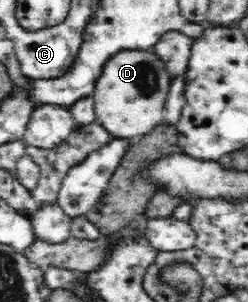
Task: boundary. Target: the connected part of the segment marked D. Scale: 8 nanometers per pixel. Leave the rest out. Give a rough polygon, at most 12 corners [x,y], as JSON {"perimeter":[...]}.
{"perimeter":[[153,50],[106,60],[98,122],[131,140],[166,122],[172,82]]}

